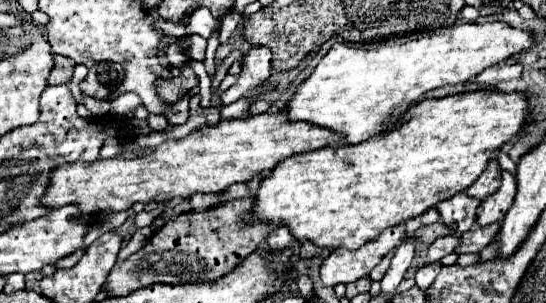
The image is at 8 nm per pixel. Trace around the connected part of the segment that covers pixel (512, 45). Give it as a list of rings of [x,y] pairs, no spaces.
[[[466,22],[448,34],[406,44],[382,44],[372,50],[334,44],[326,56],[322,56],[310,78],[296,88],[286,106],[286,118],[328,128],[340,136],[340,144],[360,144],[388,130],[424,92],[446,84],[468,82],[484,68],[508,60],[530,48],[530,44],[530,32],[510,28],[504,22]]]

